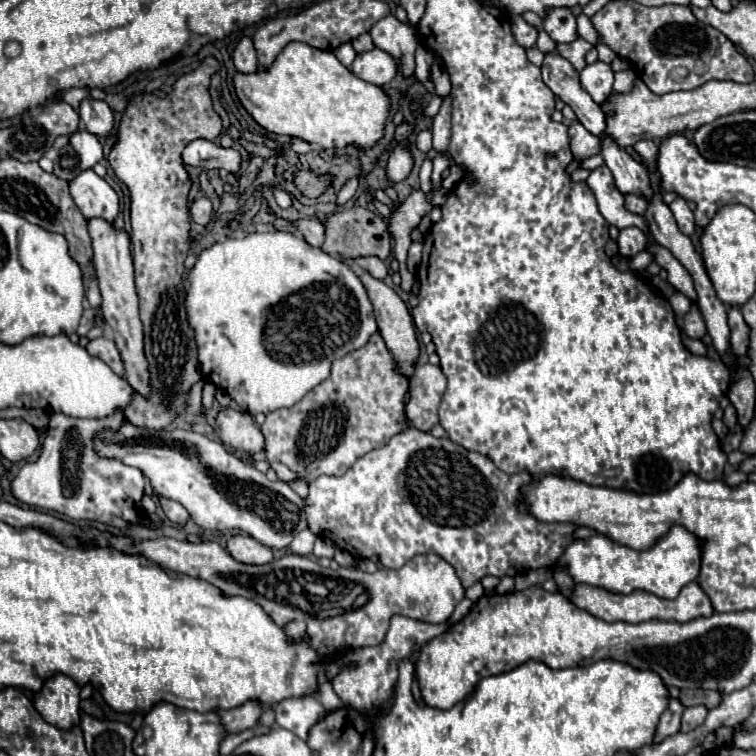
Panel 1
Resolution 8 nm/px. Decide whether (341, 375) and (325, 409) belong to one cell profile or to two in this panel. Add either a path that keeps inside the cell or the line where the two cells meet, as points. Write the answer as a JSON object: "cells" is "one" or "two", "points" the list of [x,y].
{"cells":"one","points":[[338,402]]}

